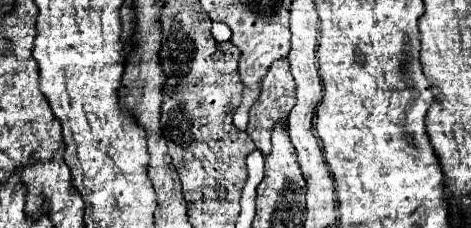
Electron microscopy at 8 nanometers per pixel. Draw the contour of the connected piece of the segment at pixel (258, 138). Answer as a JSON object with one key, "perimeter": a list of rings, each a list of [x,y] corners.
{"perimeter":[[[288,59],[272,63],[262,81],[260,99],[252,105],[248,123],[248,135],[264,155],[270,151],[270,135],[276,119],[288,119],[288,111],[292,109],[292,103],[296,103],[294,91],[296,87]]]}

